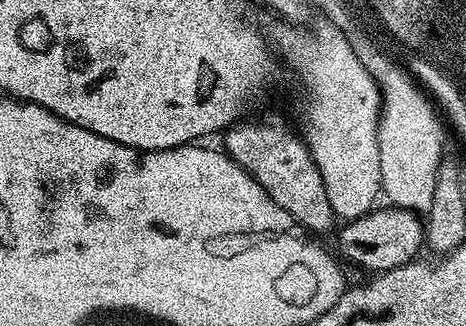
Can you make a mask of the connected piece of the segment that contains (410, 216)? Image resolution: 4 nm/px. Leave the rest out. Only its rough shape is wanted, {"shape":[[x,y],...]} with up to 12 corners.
{"shape":[[375,207],[338,241],[354,265],[384,273],[424,249],[412,209]]}

